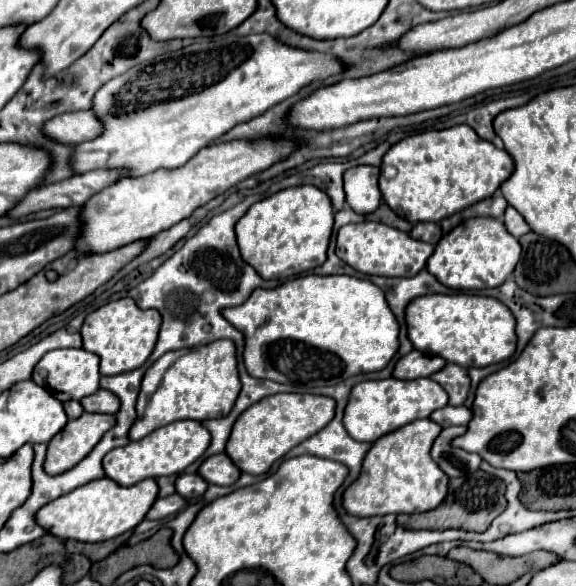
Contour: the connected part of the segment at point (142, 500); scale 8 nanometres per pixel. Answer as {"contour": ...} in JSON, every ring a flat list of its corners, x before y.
{"contour":[[109,478,91,480,55,500,45,504,37,510,35,522,45,528,49,534,63,538,63,540,79,540,79,542,103,542,115,536,133,530,143,518,145,512,157,498,157,484,155,480,143,480,133,486,119,486]]}

